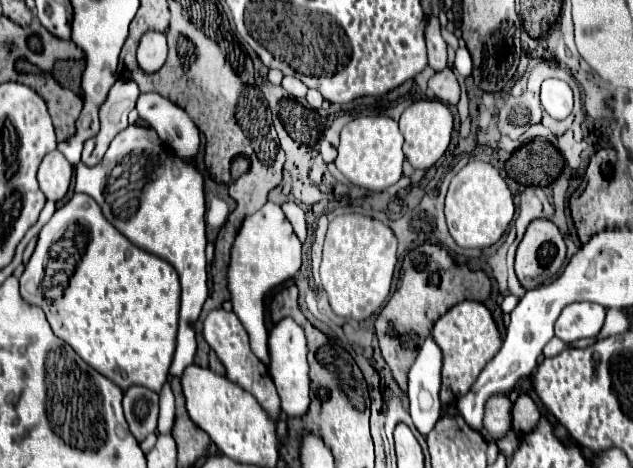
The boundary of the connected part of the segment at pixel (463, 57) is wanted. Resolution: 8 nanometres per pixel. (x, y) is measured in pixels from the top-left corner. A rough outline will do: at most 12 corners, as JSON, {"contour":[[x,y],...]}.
{"contour":[[466,47],[456,51],[456,71],[462,77],[472,73],[472,59]]}

